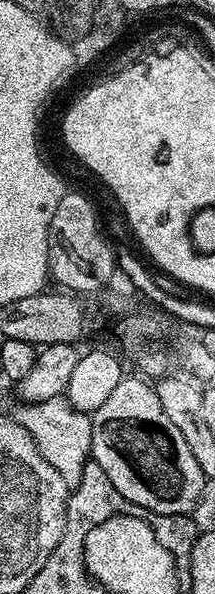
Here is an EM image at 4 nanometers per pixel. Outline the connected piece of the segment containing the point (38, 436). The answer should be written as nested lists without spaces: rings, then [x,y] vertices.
[[[64,396],[51,399],[30,402],[20,413],[17,419],[25,427],[25,431],[31,433],[31,437],[37,443],[41,455],[65,479],[67,490],[73,490],[81,483],[81,475],[85,472],[88,461],[92,460],[91,440],[93,439],[93,427],[91,417],[80,409],[75,409],[66,401]]]

